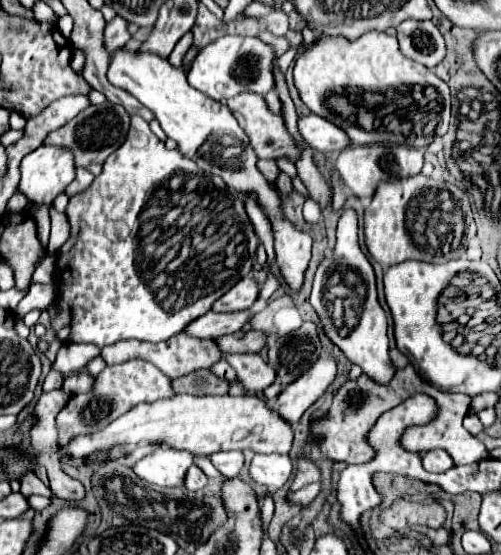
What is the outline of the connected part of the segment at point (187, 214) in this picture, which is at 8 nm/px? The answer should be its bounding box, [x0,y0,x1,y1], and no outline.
[51,115,259,347]

